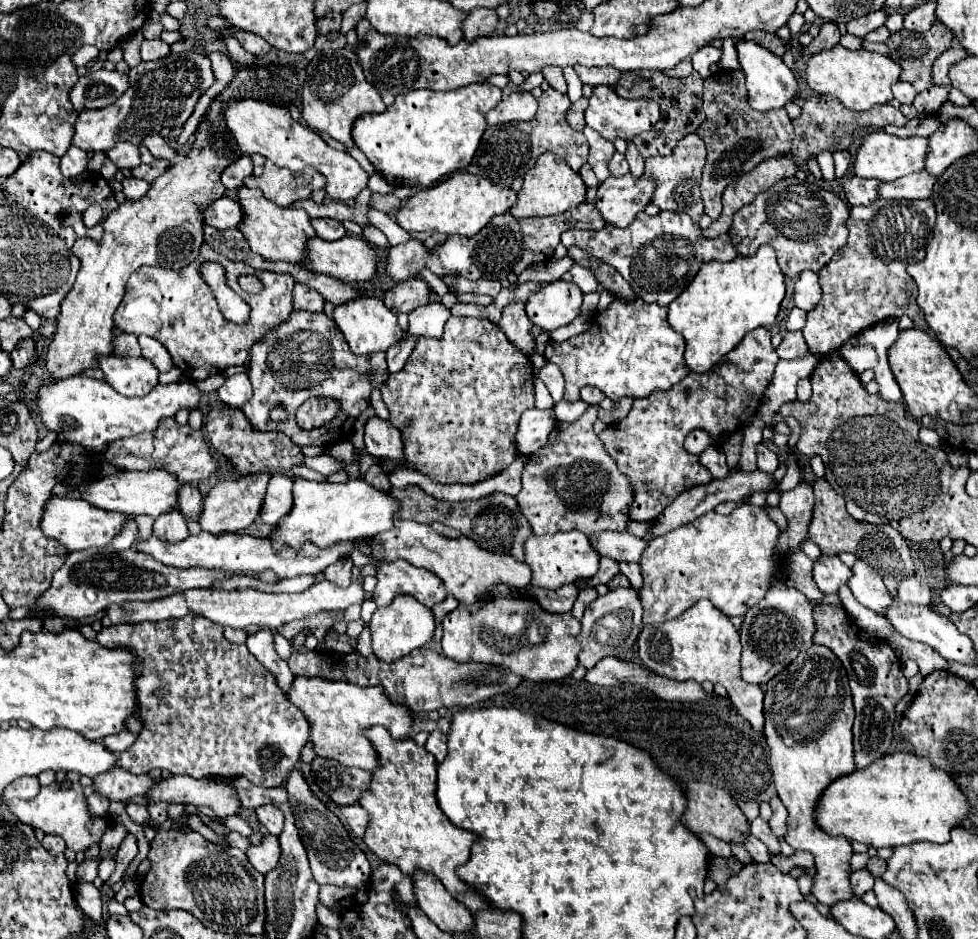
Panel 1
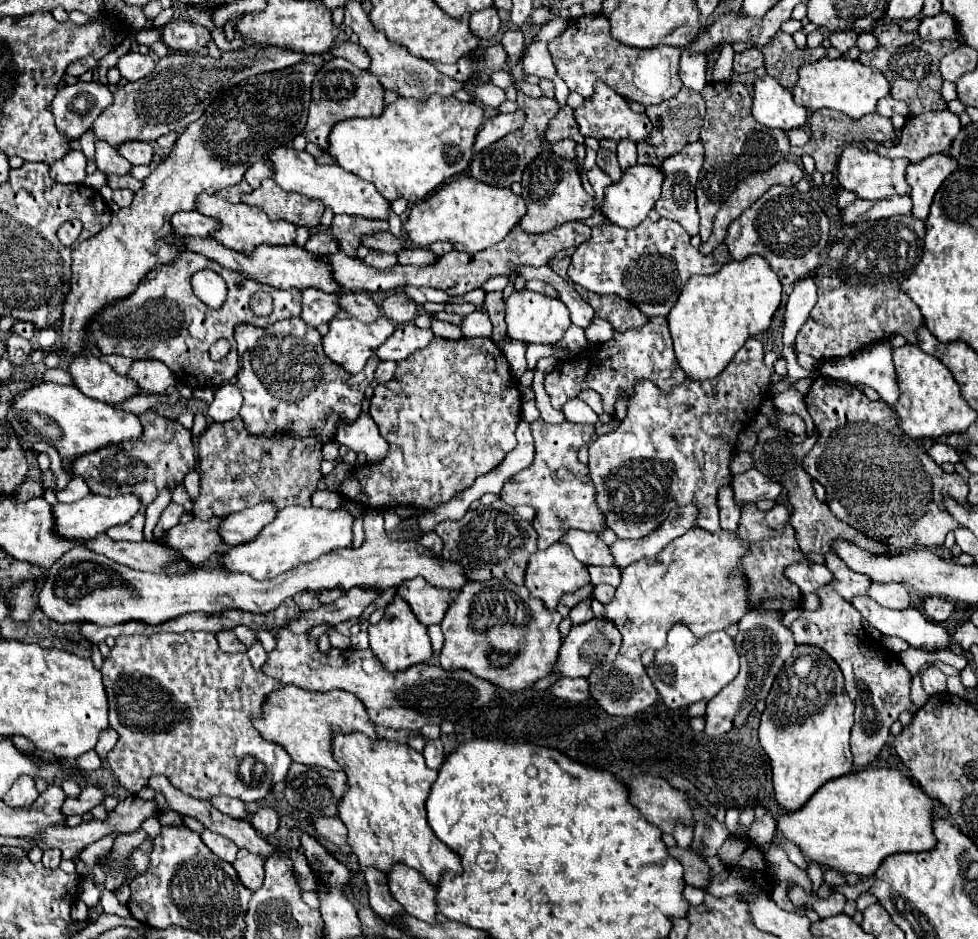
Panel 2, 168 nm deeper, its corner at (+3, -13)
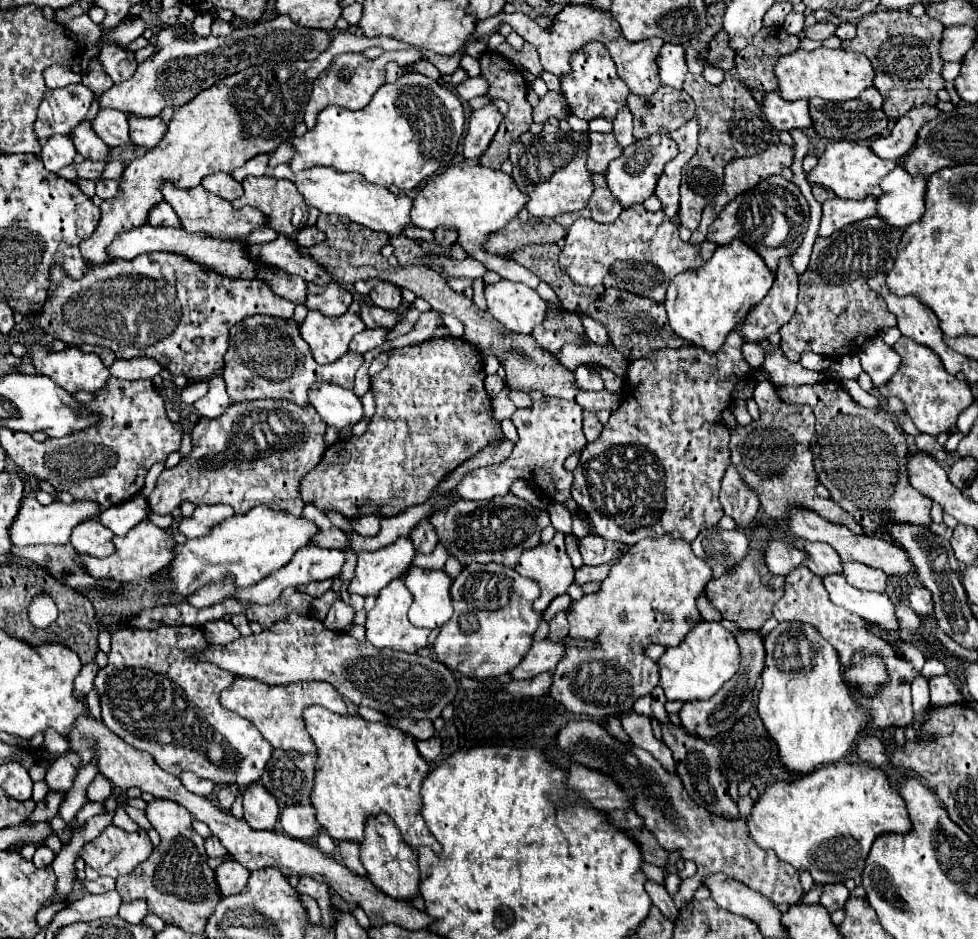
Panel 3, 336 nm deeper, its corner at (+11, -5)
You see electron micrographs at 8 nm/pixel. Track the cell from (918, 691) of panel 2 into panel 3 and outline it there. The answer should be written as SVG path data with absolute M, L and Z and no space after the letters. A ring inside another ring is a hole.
M918 674L912 682L912 704L916 716L922 716L930 708L930 694L928 694L928 682L922 674Z

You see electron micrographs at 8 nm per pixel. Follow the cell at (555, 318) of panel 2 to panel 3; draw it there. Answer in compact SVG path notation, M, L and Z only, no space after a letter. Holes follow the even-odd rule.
M500 280L498 284L486 284L484 296L488 312L510 332L532 334L548 312L548 302L520 282Z

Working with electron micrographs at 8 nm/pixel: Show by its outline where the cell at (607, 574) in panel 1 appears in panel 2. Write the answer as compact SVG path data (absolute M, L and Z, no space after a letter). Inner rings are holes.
M584 600L582 604L576 604L572 610L570 610L570 620L572 624L584 624L588 620L592 620L594 614L590 612L590 600Z

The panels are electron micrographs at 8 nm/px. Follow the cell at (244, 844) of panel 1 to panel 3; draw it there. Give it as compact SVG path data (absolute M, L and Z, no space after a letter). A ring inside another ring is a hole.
M210 836L206 838L206 852L210 858L218 858L218 856L224 856L226 854L226 848L220 844L220 840L216 836Z

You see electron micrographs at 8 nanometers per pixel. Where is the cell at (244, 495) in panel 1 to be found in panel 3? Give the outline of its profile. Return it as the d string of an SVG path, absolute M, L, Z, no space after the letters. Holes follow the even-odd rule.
M146 520L140 522L138 526L134 526L126 536L114 536L114 544L116 544L116 552L108 558L82 556L86 570L94 578L112 578L116 582L134 582L138 578L148 578L148 576L164 570L166 566L170 566L170 562L176 556L176 552L174 552L176 540L166 532L166 528L158 528Z

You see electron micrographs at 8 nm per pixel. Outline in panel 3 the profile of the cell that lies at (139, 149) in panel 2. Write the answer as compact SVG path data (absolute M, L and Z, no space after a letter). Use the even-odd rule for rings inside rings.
M100 110L92 120L92 128L104 140L106 146L118 148L130 144L130 130L126 114L118 110Z

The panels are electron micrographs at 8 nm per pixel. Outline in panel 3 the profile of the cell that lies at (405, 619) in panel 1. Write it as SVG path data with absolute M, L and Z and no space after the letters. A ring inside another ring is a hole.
M392 580L376 598L376 606L368 612L366 618L366 640L372 642L376 648L390 648L406 654L416 654L420 648L424 648L428 642L428 628L416 628L408 620L408 608L412 604L412 594L404 586L404 580Z

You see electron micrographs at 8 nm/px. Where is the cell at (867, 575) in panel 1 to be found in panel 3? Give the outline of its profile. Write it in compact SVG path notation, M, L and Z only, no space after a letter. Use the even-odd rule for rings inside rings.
M796 540L796 546L800 550L808 552L808 560L804 562L806 568L810 568L818 576L832 576L842 574L842 558L830 544L824 542L808 542L808 540Z

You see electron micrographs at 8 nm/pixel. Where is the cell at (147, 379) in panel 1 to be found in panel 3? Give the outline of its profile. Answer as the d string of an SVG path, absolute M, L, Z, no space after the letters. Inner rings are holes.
M34 344L32 358L32 364L40 374L50 376L70 394L80 390L94 394L110 378L108 368L98 360L98 356L80 352L76 346L66 346L60 352L46 352L44 344Z

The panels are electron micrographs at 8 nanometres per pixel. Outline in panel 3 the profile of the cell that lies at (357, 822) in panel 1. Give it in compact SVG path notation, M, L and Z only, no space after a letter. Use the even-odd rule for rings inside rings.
M292 804L292 806L286 806L280 814L280 824L284 828L284 832L292 838L300 838L300 840L306 840L306 838L312 838L320 832L320 824L314 816L314 808L310 808L310 804Z

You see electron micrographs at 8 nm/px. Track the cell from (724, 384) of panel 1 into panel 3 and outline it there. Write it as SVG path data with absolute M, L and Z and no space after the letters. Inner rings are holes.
M730 332L730 336L726 338L726 344L720 348L720 352L716 354L706 354L702 348L694 348L694 346L682 346L682 348L664 348L664 350L654 350L650 356L646 358L638 358L634 362L628 364L628 372L626 372L626 380L624 380L624 400L620 404L620 408L616 408L610 416L610 420L606 422L602 434L598 440L588 442L582 450L580 462L576 466L576 482L572 488L572 498L588 512L588 518L594 526L594 532L606 540L618 540L626 546L632 546L636 542L640 542L642 538L660 538L662 532L672 534L674 538L684 538L686 542L694 542L694 538L700 534L700 530L716 526L720 522L720 518L724 516L724 510L718 502L718 492L720 492L720 480L726 472L726 468L730 466L730 430L726 426L722 426L722 412L732 404L732 392L734 388L746 380L746 376L750 374L750 364L744 360L742 356L742 336L740 332Z

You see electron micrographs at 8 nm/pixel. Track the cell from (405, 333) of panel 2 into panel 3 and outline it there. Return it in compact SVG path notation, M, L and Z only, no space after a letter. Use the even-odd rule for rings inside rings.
M374 328L374 330L364 330L360 334L354 336L354 340L350 342L350 352L358 352L358 354L366 354L368 350L374 350L376 346L380 346L386 340L388 332L382 332L382 328Z

